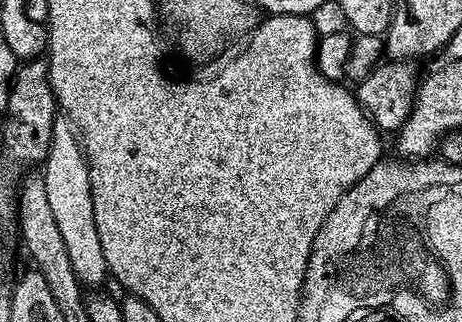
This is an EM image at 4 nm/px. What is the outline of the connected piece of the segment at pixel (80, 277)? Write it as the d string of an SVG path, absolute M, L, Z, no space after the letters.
M63 116L57 117L52 129L48 155L42 163L42 177L46 200L50 200L50 209L58 224L58 233L66 244L74 276L84 288L102 285L104 278L109 277L109 272L106 256L102 256L102 240L98 240L98 228L94 224L94 200L90 196L88 162L72 123Z

